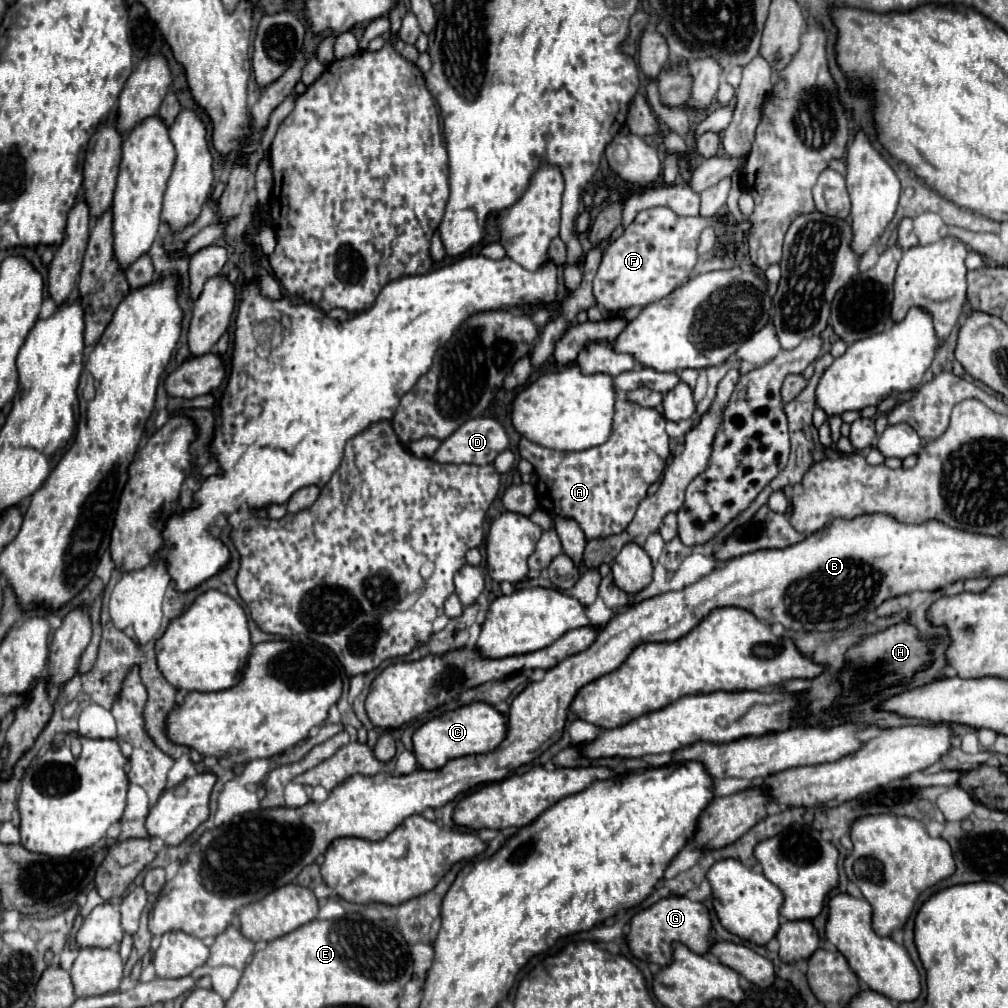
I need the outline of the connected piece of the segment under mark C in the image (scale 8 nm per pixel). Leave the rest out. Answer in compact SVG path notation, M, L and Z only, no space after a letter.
M474 702L458 710L444 712L442 716L436 716L430 722L422 724L414 732L412 740L414 740L414 754L418 764L426 770L436 770L454 758L492 752L502 744L506 734L508 734L508 716L500 714L494 706L486 702Z

